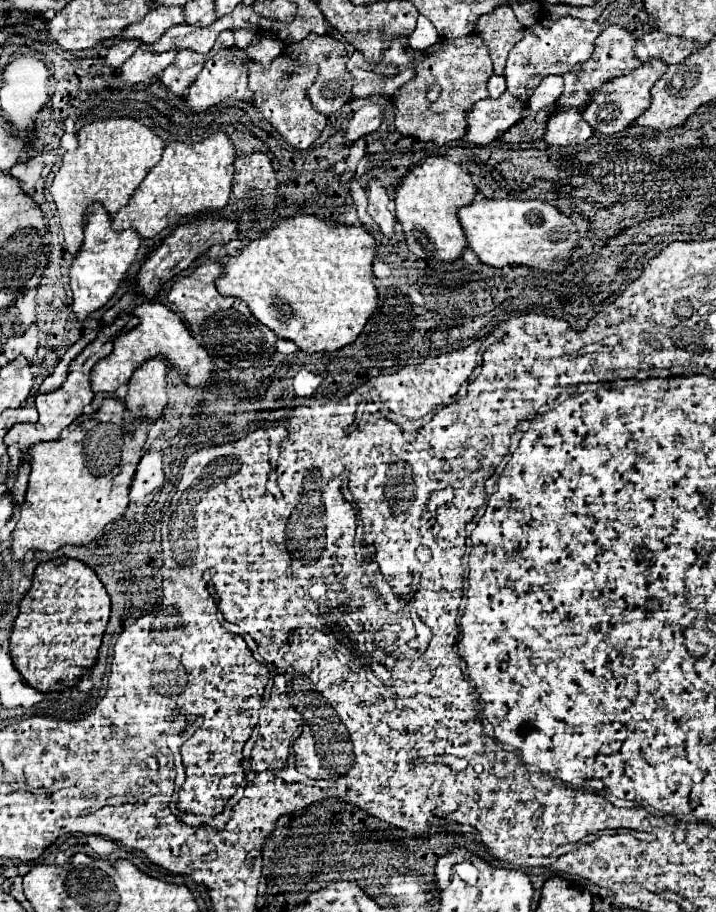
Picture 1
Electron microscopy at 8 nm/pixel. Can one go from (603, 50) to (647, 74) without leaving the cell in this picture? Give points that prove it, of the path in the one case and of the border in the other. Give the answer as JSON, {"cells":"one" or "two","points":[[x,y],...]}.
{"cells":"two","points":[[595,91],[601,90],[601,86],[609,82],[610,79],[630,74],[630,71],[635,71],[643,65],[643,62]]}

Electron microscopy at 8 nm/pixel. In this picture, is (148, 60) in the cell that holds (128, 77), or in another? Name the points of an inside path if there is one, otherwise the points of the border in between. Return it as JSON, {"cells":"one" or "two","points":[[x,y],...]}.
{"cells":"one","points":[[139,65]]}

